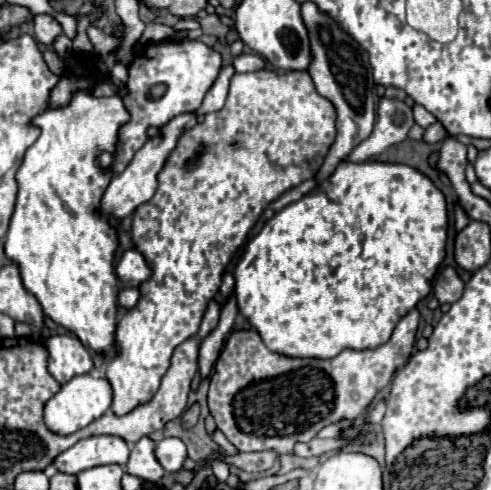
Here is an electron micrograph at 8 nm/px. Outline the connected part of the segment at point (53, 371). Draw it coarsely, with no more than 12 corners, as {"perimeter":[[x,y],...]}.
{"perimeter":[[74,335],[44,339],[48,371],[58,383],[94,367],[90,351]]}

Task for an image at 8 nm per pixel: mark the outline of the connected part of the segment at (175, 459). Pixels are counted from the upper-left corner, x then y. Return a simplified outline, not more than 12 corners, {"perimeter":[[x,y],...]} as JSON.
{"perimeter":[[176,437],[156,443],[156,459],[168,473],[184,465],[186,445]]}

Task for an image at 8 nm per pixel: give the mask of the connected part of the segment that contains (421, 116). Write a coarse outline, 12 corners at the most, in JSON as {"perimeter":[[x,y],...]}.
{"perimeter":[[414,104],[415,123],[426,129],[437,119],[421,105]]}

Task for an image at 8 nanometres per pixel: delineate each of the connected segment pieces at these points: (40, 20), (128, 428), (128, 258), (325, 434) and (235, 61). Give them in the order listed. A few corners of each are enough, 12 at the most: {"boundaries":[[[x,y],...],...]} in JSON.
{"boundaries":[[[34,15],[34,35],[52,45],[62,25],[52,15]],[[198,343],[176,347],[150,401],[122,417],[106,411],[90,435],[126,443],[162,429],[184,413],[197,371]],[[136,249],[116,265],[122,287],[140,287],[150,267]],[[336,421],[318,433],[320,439],[342,437],[346,429],[354,427],[352,421]],[[242,53],[232,57],[236,73],[258,71],[264,59],[256,53]]]}

